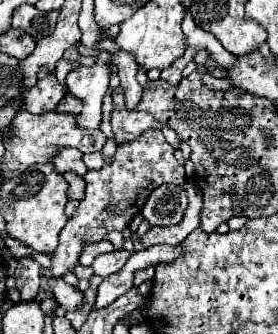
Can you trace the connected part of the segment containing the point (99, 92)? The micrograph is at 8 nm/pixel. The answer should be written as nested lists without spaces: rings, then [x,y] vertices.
[[[98,51],[94,65],[78,65],[74,71],[66,75],[66,87],[68,93],[80,97],[84,101],[84,109],[78,115],[78,123],[82,127],[94,129],[100,123],[100,109],[102,109],[102,99],[108,91],[108,81],[110,81],[110,53],[108,51]]]

